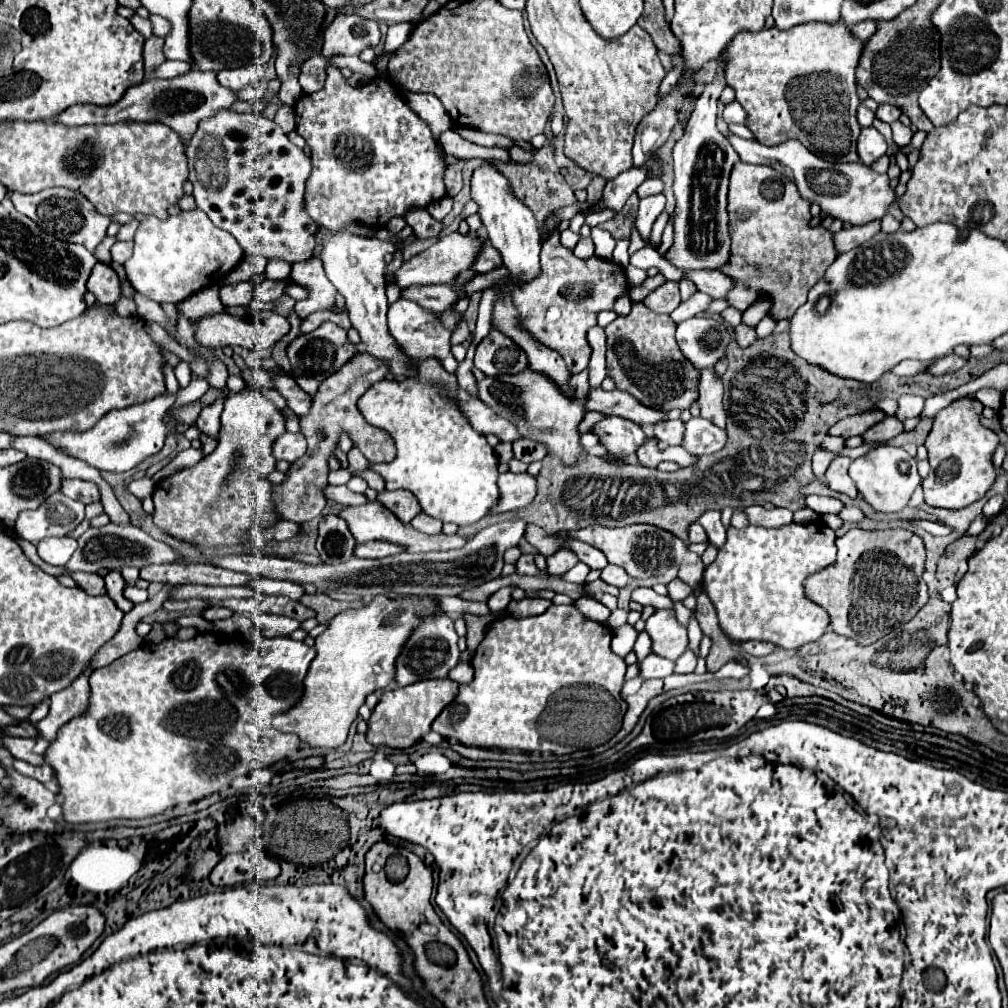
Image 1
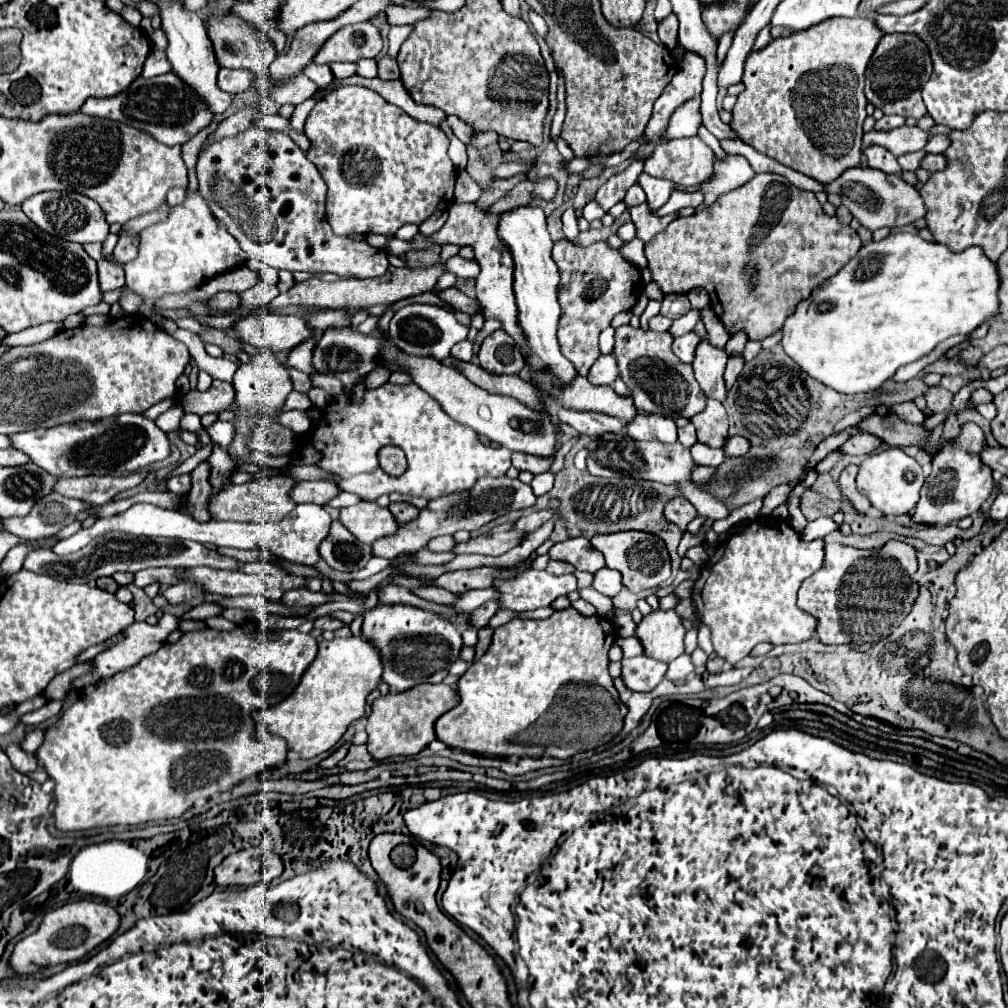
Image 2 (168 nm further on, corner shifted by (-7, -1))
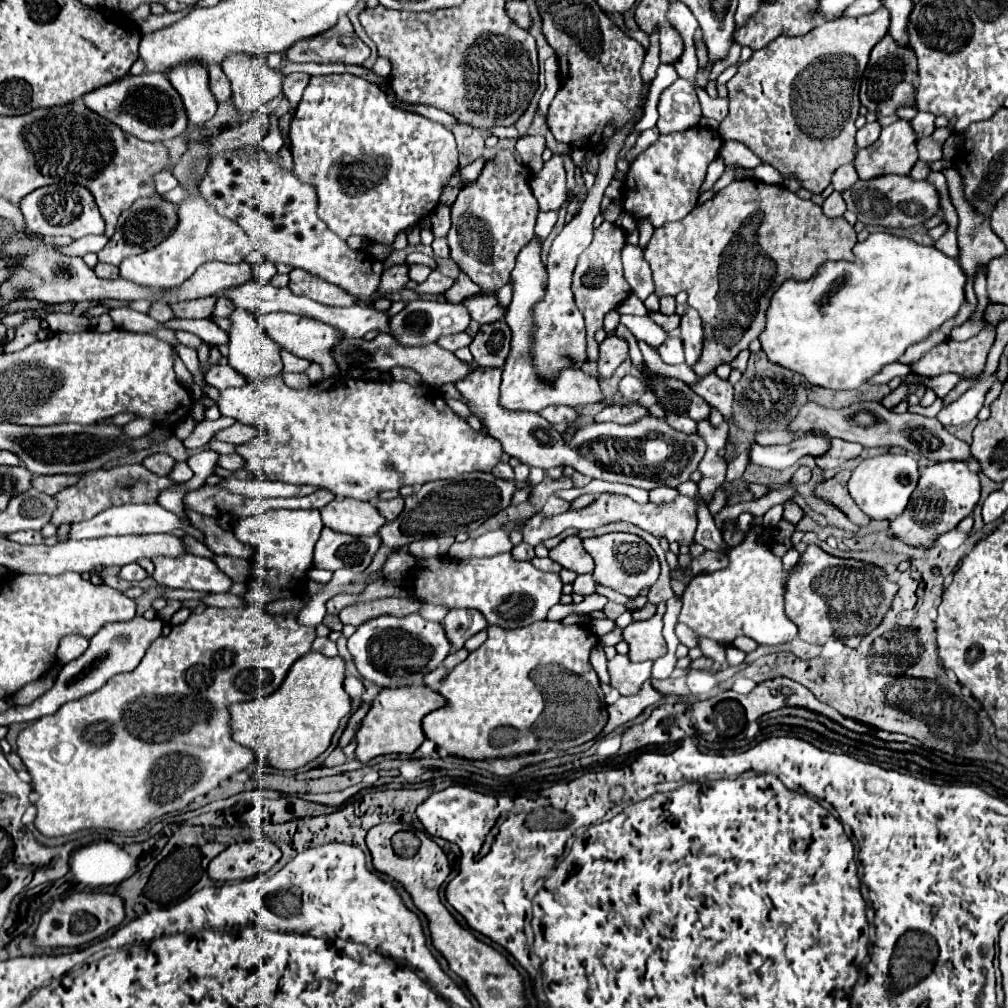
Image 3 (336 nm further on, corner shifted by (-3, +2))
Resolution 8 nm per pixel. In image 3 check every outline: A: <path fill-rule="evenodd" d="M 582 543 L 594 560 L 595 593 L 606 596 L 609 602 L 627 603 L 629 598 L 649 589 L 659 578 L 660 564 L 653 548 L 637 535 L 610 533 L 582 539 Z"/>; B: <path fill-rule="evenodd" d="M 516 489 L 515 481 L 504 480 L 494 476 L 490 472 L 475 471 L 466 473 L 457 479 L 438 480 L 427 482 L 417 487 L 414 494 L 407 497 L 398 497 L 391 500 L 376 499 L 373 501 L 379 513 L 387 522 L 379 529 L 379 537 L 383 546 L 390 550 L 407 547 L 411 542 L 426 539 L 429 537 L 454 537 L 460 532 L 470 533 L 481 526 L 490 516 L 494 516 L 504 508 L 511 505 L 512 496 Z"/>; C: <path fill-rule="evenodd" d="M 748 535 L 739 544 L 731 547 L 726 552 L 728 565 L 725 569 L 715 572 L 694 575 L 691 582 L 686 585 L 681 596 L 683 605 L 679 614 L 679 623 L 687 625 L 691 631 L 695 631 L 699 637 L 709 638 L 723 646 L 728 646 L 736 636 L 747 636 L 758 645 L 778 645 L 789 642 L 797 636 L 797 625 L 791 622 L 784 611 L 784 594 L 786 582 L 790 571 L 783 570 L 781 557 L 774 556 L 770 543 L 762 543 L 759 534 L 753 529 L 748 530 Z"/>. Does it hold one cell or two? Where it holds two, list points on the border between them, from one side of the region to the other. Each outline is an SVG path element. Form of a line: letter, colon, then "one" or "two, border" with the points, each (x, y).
A: two, border (597, 584), (612, 588), (628, 598)
B: two, border (404, 497), (403, 507), (399, 515), (387, 522)
C: one

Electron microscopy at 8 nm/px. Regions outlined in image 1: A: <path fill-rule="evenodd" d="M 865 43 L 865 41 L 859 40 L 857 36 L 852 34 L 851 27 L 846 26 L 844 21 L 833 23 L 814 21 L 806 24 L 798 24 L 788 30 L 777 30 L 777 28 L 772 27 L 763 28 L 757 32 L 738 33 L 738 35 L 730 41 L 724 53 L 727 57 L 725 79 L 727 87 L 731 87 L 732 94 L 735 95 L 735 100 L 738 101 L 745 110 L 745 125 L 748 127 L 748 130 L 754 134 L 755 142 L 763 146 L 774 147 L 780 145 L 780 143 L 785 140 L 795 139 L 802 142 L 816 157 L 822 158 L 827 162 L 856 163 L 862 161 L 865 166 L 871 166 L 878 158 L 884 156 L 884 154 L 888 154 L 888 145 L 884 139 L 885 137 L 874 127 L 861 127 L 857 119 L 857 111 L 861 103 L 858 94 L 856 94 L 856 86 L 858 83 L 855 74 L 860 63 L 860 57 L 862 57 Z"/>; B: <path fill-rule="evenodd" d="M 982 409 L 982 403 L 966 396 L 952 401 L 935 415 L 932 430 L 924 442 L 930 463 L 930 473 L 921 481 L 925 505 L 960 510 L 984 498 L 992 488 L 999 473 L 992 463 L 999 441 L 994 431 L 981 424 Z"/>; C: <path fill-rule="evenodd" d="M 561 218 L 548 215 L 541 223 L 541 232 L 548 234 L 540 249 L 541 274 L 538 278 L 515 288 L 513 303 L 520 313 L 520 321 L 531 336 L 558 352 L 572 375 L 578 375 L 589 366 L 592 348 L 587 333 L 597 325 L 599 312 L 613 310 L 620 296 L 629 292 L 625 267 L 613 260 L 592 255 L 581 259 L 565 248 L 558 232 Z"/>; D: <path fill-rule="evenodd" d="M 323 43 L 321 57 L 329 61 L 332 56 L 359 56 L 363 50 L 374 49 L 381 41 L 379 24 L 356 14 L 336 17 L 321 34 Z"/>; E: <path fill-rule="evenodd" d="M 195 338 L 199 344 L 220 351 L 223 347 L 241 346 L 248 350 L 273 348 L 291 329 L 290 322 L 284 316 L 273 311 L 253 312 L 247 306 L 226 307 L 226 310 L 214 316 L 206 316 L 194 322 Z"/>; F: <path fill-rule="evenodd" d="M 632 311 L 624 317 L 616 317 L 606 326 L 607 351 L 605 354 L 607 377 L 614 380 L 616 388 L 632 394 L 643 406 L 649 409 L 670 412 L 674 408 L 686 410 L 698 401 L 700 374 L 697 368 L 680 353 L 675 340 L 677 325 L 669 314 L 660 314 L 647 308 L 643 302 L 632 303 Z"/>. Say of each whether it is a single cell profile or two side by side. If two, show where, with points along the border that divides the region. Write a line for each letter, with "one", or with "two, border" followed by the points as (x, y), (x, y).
A: two, border (861, 127), (856, 140), (856, 150), (860, 160)
B: one
C: one
D: one
E: one
F: one

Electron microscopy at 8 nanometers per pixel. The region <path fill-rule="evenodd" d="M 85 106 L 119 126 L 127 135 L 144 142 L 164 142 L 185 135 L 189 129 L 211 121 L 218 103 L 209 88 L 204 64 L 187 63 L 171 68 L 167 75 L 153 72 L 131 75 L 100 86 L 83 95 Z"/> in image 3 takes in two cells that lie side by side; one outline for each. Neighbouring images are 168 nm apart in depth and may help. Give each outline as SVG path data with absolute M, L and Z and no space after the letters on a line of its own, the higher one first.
M187 63L176 66L169 70L167 79L181 97L190 129L202 126L213 119L218 103L209 88L206 65Z
M153 72L131 75L100 86L83 95L85 106L106 120L119 126L127 135L144 142L164 142L185 135L188 127L187 113L179 93L167 75Z

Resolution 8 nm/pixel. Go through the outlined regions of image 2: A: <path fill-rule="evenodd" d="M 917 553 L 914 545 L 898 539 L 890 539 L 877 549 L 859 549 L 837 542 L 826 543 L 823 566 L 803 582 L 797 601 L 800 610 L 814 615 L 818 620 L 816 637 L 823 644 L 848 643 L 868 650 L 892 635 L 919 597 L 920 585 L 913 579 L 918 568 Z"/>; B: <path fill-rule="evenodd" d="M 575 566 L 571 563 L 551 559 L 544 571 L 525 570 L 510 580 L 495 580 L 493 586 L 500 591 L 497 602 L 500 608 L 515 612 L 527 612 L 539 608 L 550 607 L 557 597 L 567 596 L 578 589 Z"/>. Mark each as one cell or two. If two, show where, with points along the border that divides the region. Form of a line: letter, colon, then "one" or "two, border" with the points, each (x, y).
A: one
B: two, border (544, 570), (555, 575), (568, 572), (573, 573)

